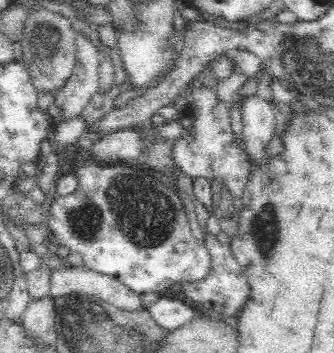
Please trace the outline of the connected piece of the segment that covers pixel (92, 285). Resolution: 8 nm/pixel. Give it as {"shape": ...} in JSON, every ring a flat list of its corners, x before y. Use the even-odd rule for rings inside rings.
{"shape":[[65,261,64,265,53,269,49,284,49,293,55,298,83,294,96,296,116,304,120,308,137,308,141,305,139,293,126,285,102,273,97,273,85,266,76,268]]}

